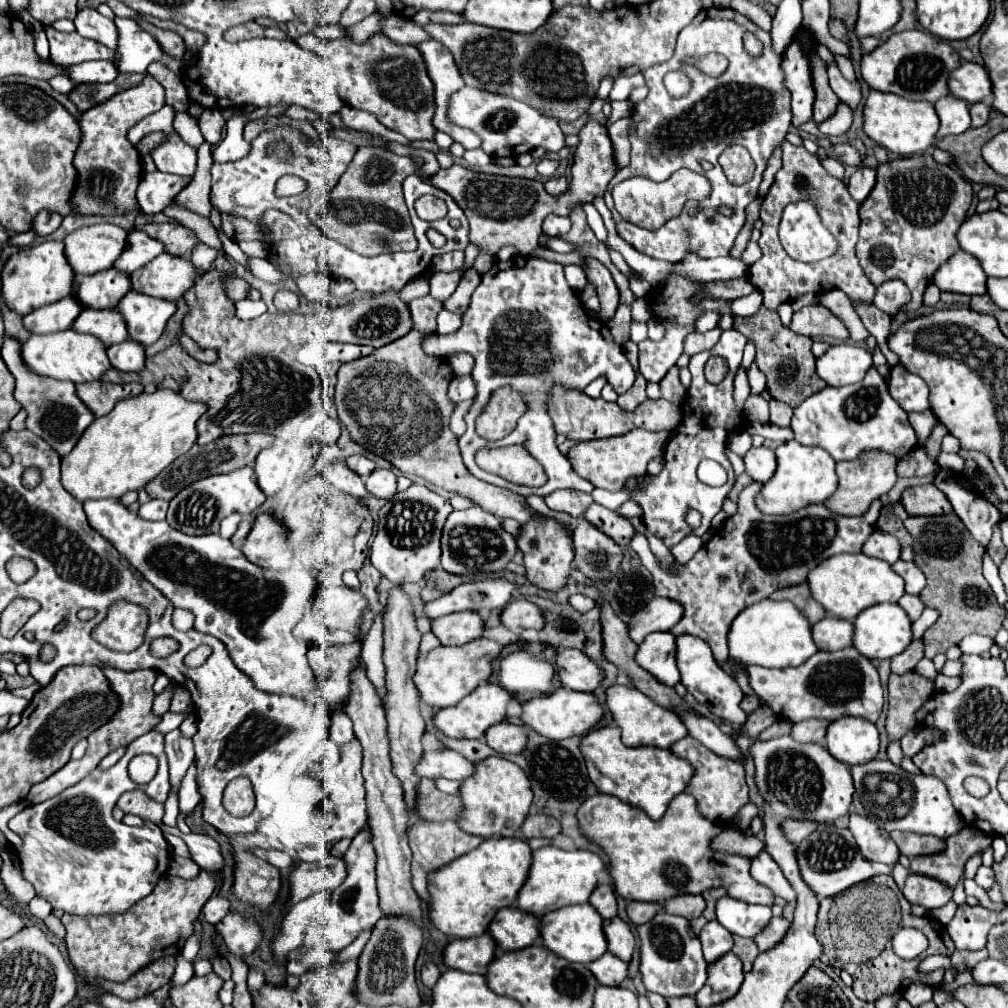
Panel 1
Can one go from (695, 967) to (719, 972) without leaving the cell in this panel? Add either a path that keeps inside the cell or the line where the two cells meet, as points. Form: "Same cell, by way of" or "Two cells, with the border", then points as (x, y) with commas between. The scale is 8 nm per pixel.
Two cells, with the border (695, 997), (697, 995), (697, 992), (699, 992), (699, 990), (703, 988), (705, 982), (707, 981), (707, 970), (709, 966)

